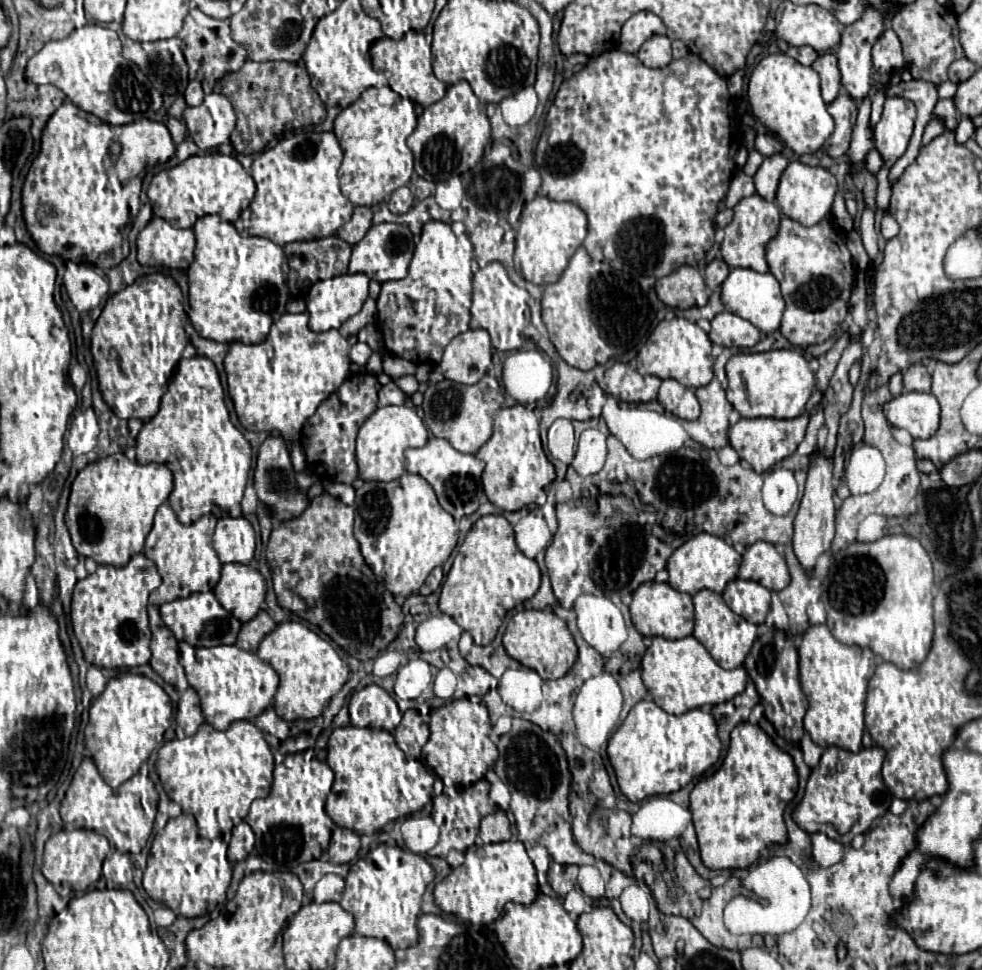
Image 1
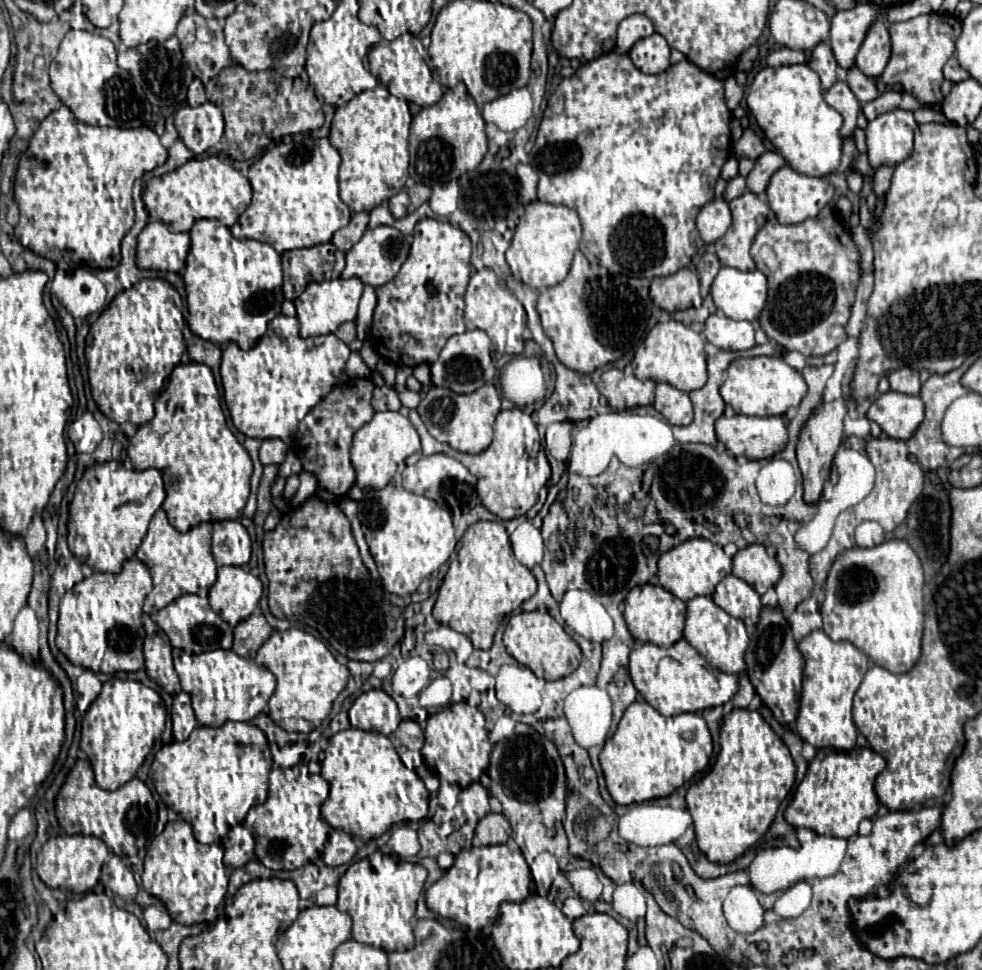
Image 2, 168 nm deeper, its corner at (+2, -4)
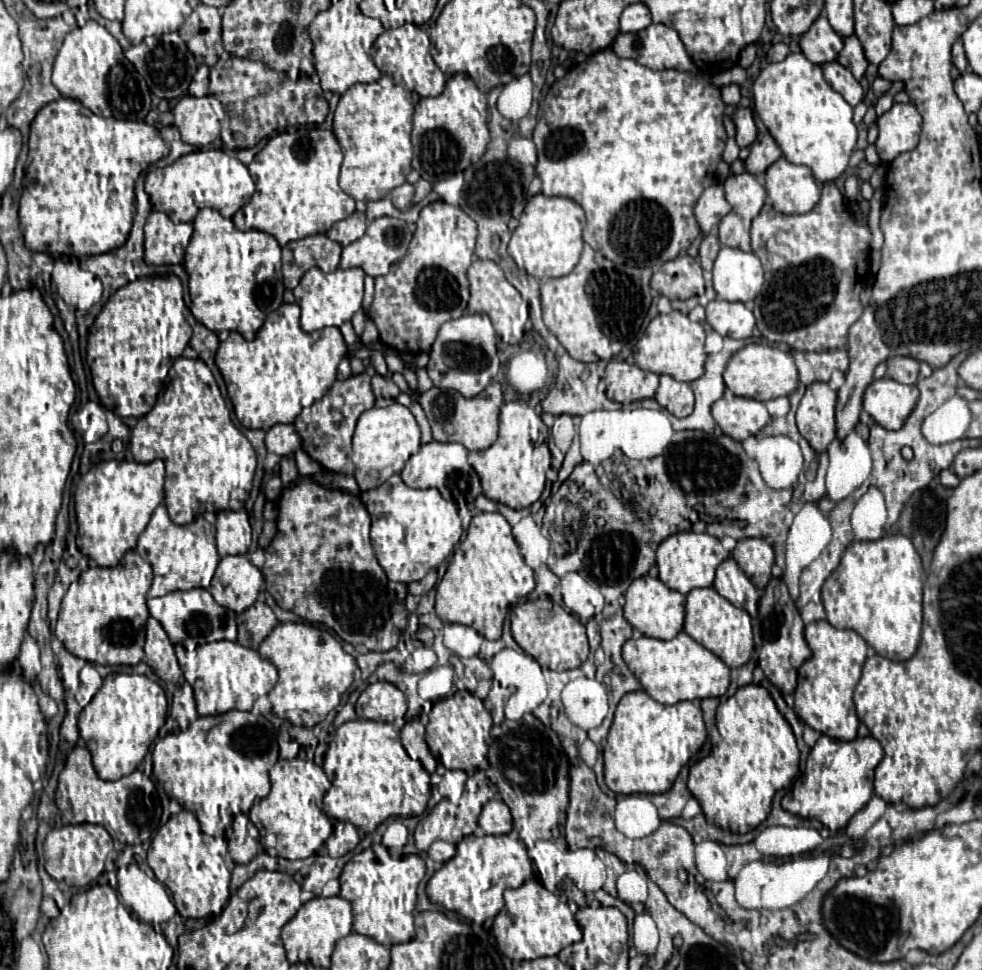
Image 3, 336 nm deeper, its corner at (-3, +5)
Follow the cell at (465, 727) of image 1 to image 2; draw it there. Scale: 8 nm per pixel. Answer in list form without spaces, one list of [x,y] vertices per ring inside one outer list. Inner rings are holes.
[[[457,702],[445,706],[437,714],[429,715],[425,728],[425,746],[421,754],[429,772],[435,774],[443,784],[459,784],[465,788],[471,782],[477,782],[479,776],[487,770],[491,754],[483,714],[477,708],[471,708],[467,702]]]

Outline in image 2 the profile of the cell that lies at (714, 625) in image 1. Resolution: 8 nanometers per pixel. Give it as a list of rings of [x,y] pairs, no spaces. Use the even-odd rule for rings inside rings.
[[[695,596],[687,602],[687,620],[683,638],[717,670],[727,674],[741,674],[745,670],[745,650],[749,646],[749,636],[743,620],[729,616],[721,610],[711,596]]]

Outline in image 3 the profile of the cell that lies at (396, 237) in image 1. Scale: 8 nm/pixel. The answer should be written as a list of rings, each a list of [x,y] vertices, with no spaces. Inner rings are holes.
[[[380,217],[380,219],[374,219],[364,237],[360,237],[358,241],[350,243],[348,247],[342,249],[342,261],[340,261],[340,267],[342,269],[350,269],[350,267],[362,267],[366,275],[370,277],[378,277],[378,275],[386,275],[390,265],[400,261],[410,245],[410,239],[412,239],[412,225],[408,225],[406,221],[400,221],[400,219],[394,219],[394,217]]]

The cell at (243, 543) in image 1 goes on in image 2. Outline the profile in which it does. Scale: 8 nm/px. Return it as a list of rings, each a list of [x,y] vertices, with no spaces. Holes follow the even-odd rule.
[[[239,520],[215,522],[211,550],[217,566],[243,566],[251,556],[251,540]]]

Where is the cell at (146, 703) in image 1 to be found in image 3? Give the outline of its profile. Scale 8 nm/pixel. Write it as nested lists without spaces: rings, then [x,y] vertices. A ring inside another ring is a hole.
[[[110,673],[78,717],[80,737],[86,741],[86,747],[92,753],[92,763],[98,777],[104,781],[116,781],[130,775],[148,753],[148,741],[152,745],[152,741],[158,737],[166,713],[168,699],[156,681],[144,675]]]

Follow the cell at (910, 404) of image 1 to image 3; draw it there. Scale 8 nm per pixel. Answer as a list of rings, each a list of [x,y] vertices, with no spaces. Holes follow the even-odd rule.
[[[878,379],[864,393],[864,411],[884,429],[902,429],[918,403],[918,387],[902,385],[894,379]]]

